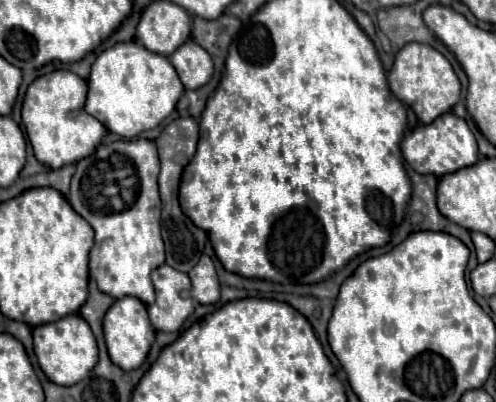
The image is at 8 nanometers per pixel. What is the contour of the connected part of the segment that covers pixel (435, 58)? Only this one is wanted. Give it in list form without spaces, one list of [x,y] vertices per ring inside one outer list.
[[[406,44],[396,54],[394,68],[388,72],[388,84],[398,100],[412,106],[422,124],[434,122],[440,114],[452,110],[454,104],[460,100],[460,80],[456,78],[450,62],[446,60],[446,56],[442,56],[428,44]]]

